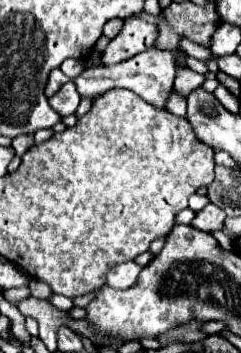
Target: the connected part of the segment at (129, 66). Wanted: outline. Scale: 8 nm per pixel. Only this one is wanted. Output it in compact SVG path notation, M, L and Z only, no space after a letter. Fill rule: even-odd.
M145 50L137 56L133 56L131 60L125 60L125 62L119 62L115 66L97 66L97 68L88 68L84 70L84 74L77 76L77 78L67 78L59 68L55 68L51 74L49 74L49 80L47 80L47 86L45 86L45 96L51 98L65 82L73 82L79 90L81 86L82 97L93 97L111 90L111 88L127 88L131 92L135 92L137 96L141 96L147 104L163 110L165 108L165 102L173 90L173 80L175 80L175 56L177 54L171 54L167 50Z

